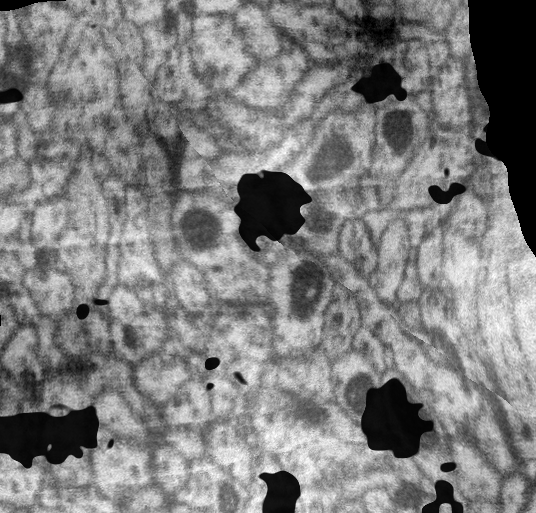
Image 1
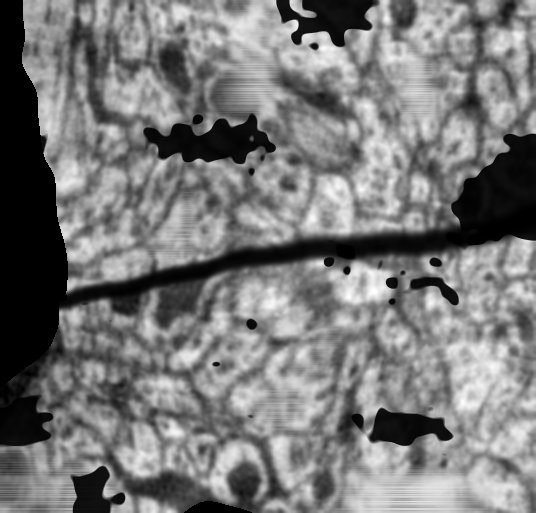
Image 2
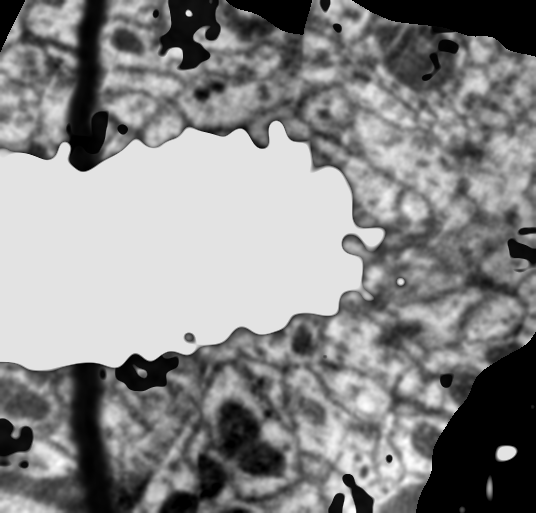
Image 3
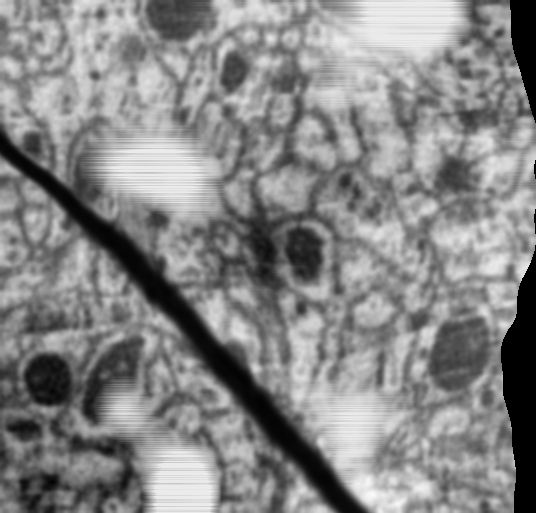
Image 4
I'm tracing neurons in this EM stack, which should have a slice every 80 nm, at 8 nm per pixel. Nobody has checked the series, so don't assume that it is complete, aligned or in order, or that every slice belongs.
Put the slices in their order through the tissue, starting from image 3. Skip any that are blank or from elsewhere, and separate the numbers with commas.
3, 4, 2, 1

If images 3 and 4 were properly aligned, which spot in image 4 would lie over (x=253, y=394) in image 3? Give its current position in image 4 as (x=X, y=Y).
(x=141, y=375)

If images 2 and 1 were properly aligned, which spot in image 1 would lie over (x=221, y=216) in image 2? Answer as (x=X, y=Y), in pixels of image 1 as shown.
(x=344, y=248)

